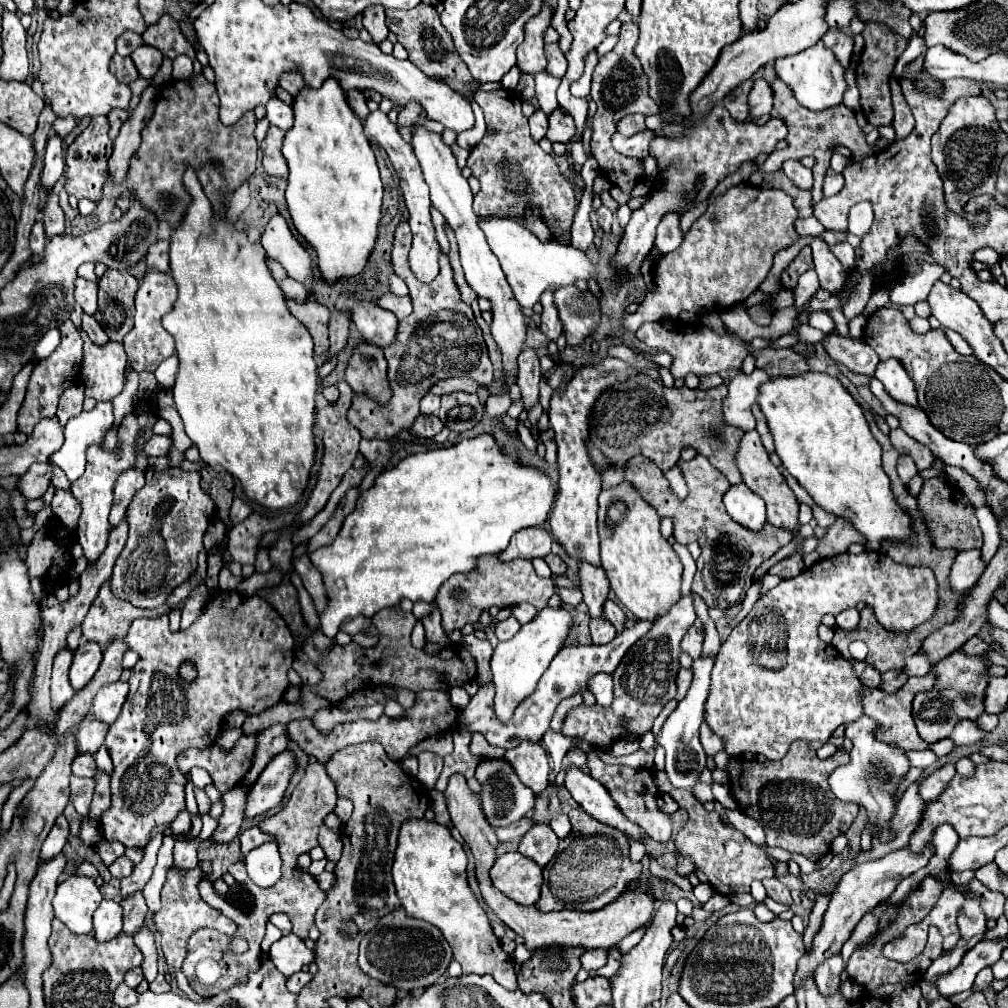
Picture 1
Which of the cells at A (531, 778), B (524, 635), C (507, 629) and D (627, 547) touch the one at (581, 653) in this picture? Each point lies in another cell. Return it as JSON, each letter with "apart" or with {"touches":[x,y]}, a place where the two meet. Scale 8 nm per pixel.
{"A":{"touches":[521,743]},"B":{"touches":[521,699]},"C":"apart","D":{"touches":[644,620]}}

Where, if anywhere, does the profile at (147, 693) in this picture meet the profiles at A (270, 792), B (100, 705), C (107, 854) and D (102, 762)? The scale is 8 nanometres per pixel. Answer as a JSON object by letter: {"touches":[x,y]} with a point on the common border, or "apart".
{"A":"apart","B":{"touches":[122,704]},"C":{"touches":[115,840]},"D":{"touches":[109,756]}}

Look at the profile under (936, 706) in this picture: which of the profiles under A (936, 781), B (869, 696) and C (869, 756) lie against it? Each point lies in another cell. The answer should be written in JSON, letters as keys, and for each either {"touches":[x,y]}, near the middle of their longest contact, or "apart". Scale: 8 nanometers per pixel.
{"A":"apart","B":{"touches":[911,709]},"C":"apart"}

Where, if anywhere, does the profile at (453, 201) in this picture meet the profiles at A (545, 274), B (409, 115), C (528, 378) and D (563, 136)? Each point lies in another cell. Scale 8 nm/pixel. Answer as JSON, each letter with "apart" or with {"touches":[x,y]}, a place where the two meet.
{"A":{"touches":[499,263]},"B":{"touches":[426,129]},"C":{"touches":[517,365]},"D":"apart"}

